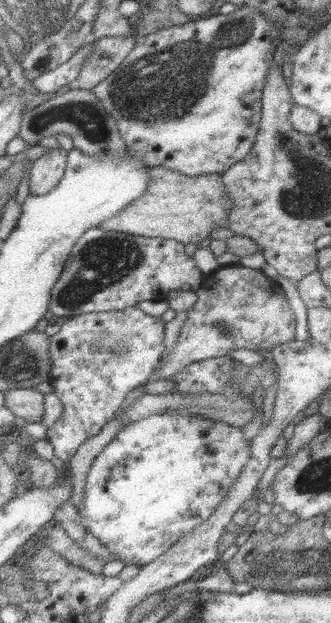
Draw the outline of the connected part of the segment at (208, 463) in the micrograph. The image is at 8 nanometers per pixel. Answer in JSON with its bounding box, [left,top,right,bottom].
[79,412,251,568]

